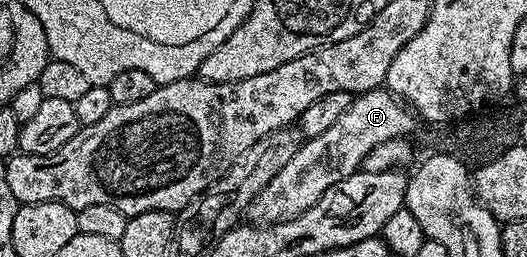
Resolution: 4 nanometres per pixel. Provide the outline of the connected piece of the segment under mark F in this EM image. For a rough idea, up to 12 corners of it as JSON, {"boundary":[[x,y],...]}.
{"boundary":[[364,91],[253,198],[248,218],[299,217],[362,170],[412,136],[414,112]]}

